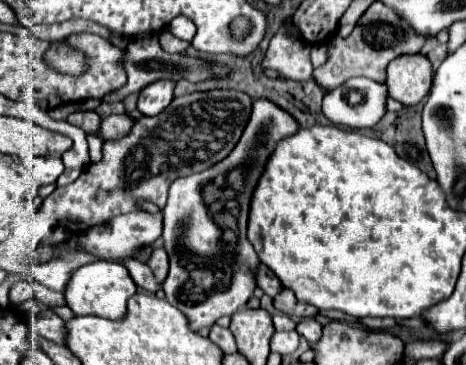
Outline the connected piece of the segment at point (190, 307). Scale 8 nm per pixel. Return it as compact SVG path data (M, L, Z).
M256 100L250 122L240 142L226 160L214 164L204 172L182 176L172 182L168 192L168 204L164 208L164 234L162 234L164 248L170 256L170 274L164 280L162 290L166 292L166 300L188 318L188 324L194 332L212 326L220 316L232 316L252 296L256 288L256 280L252 274L256 272L260 260L246 238L250 196L266 166L266 160L276 148L276 142L290 136L296 130L298 130L298 122L288 112L284 112L282 108L278 108L268 100Z

